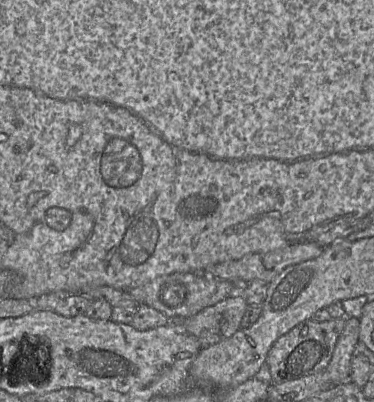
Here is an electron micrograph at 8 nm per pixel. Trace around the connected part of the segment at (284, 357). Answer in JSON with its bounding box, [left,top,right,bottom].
[266,318,346,384]

